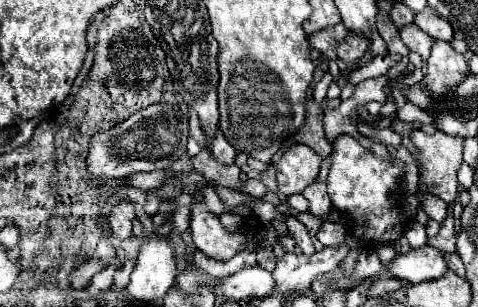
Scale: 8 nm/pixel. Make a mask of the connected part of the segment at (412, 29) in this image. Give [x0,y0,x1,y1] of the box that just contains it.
[400,23,434,61]

